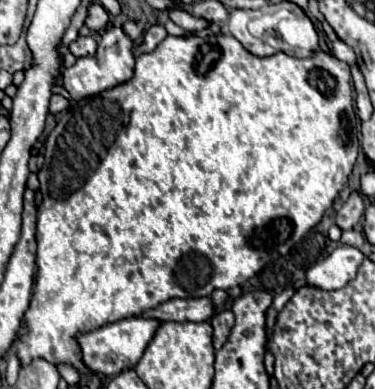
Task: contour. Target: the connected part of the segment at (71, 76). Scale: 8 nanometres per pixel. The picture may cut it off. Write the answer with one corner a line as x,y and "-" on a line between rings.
110,26
102,32
102,40
98,44
98,52
88,58
78,58
72,68
66,68
62,72
64,88
70,92
72,100
82,100
86,96
94,96
98,92
104,92
106,88
114,88
118,84
124,84
134,76
134,44
132,40
122,32
122,28

